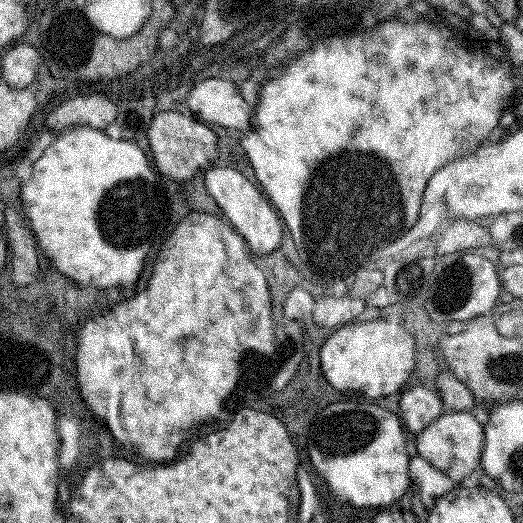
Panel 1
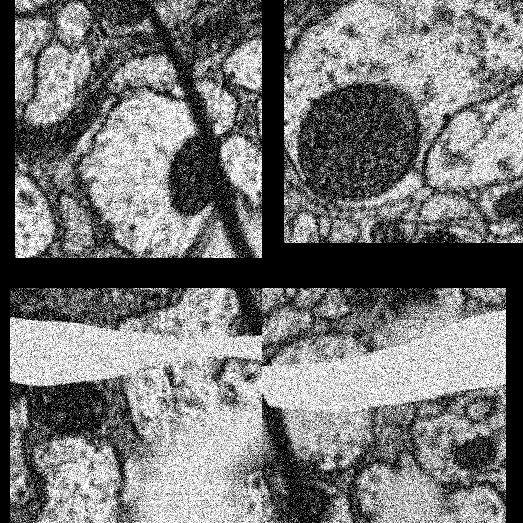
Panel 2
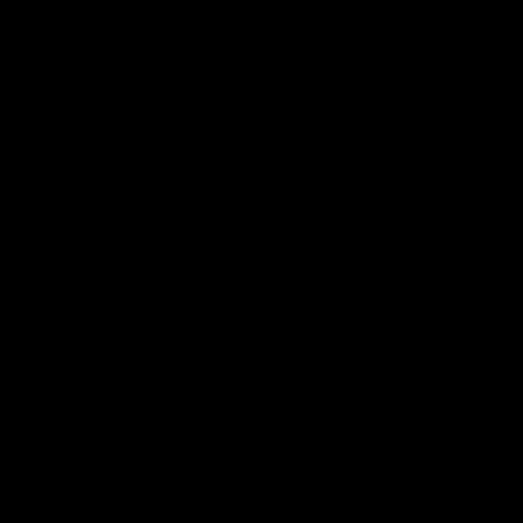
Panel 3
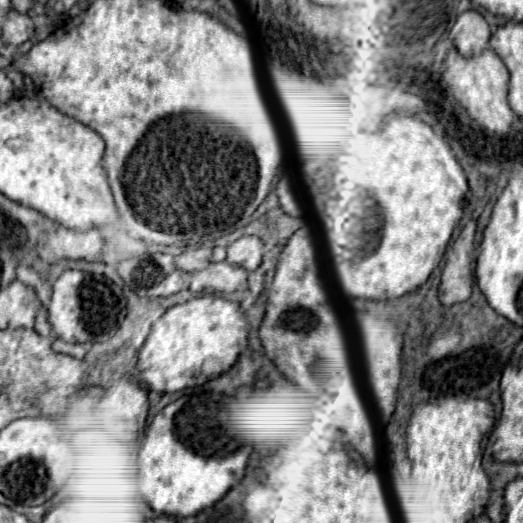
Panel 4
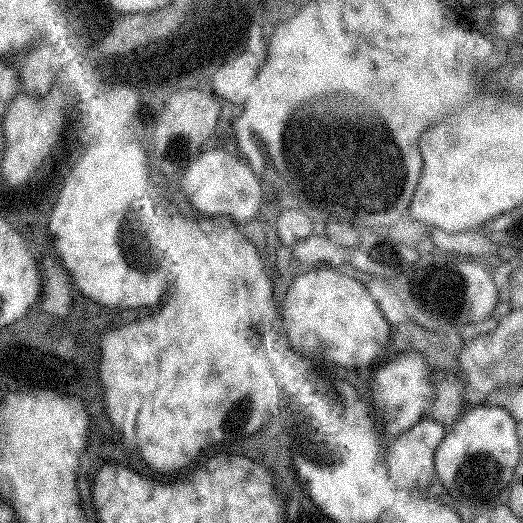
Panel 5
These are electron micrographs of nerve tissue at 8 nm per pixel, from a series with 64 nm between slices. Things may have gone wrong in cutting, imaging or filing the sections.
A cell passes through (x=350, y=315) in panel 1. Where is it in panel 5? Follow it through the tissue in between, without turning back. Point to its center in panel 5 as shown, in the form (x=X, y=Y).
(x=316, y=248)

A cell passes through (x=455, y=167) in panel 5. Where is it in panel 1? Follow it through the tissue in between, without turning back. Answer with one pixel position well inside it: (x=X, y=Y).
(x=503, y=173)

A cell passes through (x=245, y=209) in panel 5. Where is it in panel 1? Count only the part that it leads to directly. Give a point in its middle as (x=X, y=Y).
(x=254, y=217)

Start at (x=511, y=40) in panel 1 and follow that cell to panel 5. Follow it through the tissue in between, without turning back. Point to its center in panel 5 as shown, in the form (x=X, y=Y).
(x=508, y=18)

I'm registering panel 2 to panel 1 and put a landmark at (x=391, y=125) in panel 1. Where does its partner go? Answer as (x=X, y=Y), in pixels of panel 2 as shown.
(x=418, y=68)

